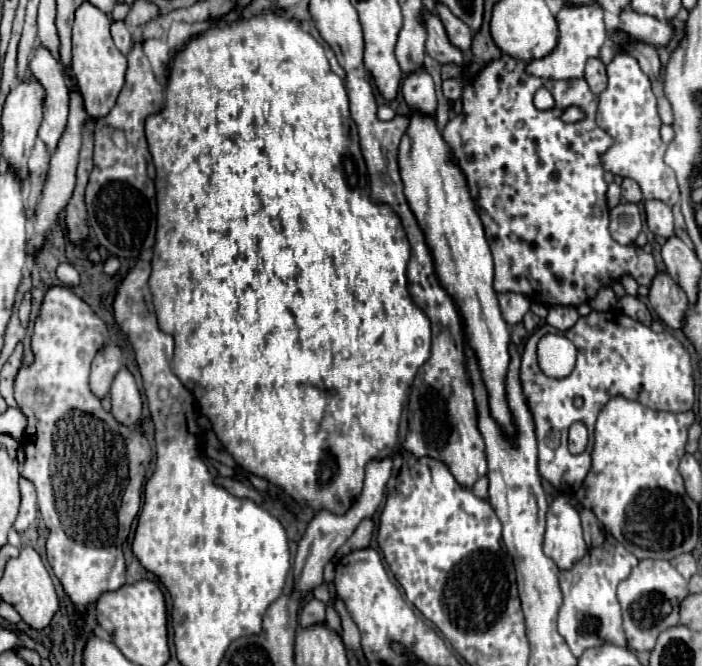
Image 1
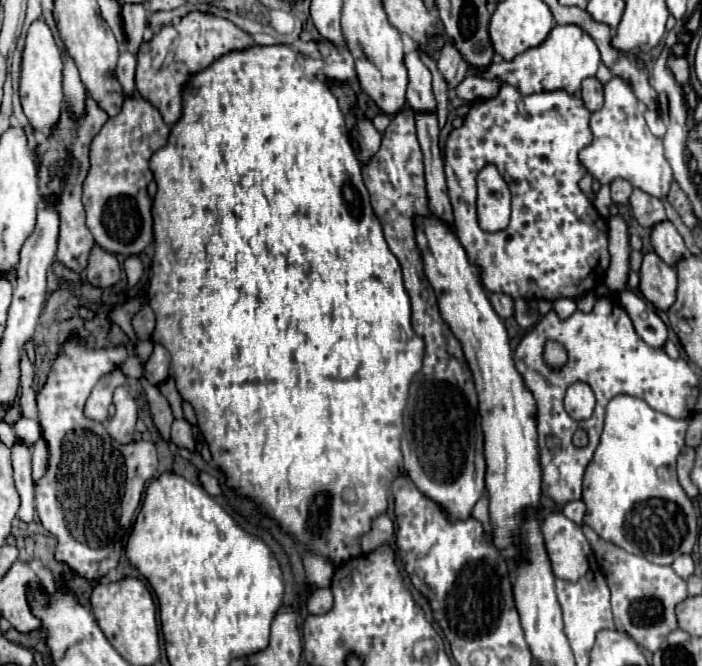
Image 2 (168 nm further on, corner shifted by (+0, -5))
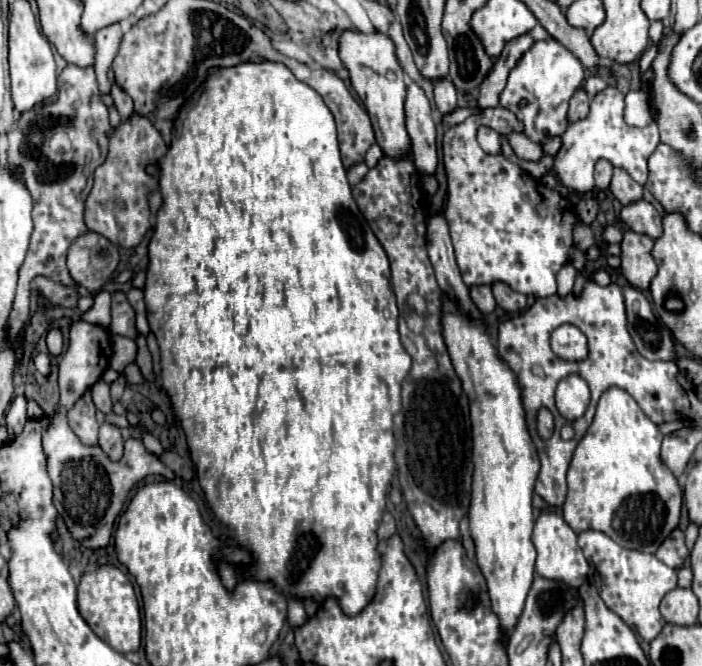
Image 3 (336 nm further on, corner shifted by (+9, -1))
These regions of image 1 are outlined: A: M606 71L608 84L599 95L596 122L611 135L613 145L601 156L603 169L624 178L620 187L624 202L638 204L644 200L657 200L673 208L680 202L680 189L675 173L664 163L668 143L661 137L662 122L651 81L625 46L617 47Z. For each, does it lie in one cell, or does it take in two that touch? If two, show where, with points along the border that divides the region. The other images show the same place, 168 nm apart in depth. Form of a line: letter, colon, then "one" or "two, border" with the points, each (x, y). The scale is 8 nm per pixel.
A: two, border (624, 178), (632, 178), (637, 183), (644, 199)

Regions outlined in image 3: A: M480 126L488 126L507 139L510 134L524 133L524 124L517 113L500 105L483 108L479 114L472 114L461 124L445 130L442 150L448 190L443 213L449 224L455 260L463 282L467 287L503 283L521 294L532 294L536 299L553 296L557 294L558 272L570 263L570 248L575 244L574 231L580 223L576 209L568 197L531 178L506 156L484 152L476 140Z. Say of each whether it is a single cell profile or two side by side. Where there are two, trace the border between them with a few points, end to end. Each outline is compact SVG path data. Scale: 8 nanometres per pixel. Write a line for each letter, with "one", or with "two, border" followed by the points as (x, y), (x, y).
A: one

